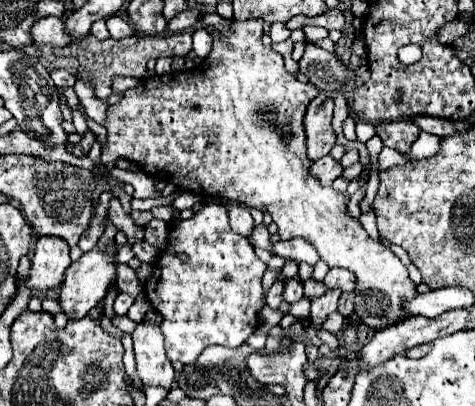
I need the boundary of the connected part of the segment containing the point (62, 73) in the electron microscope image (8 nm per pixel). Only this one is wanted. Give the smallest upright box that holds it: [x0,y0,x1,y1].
[50,70,76,90]

